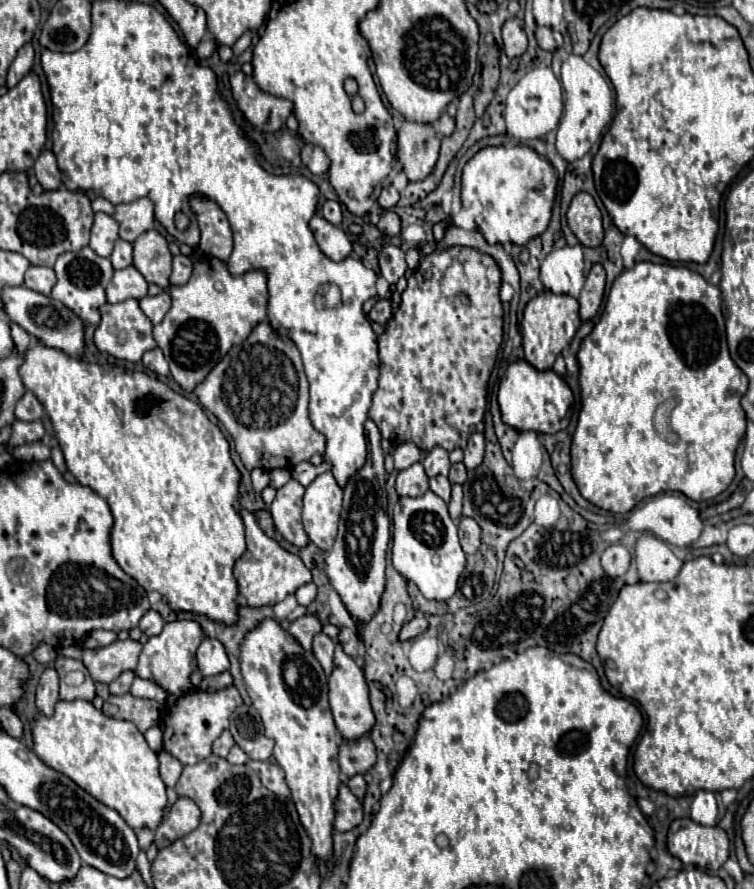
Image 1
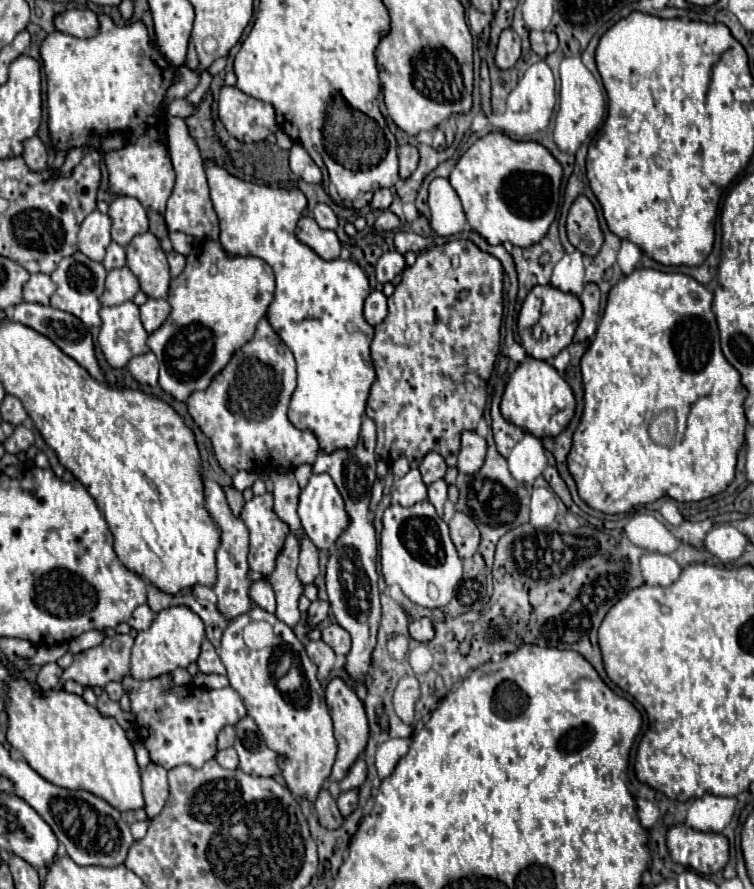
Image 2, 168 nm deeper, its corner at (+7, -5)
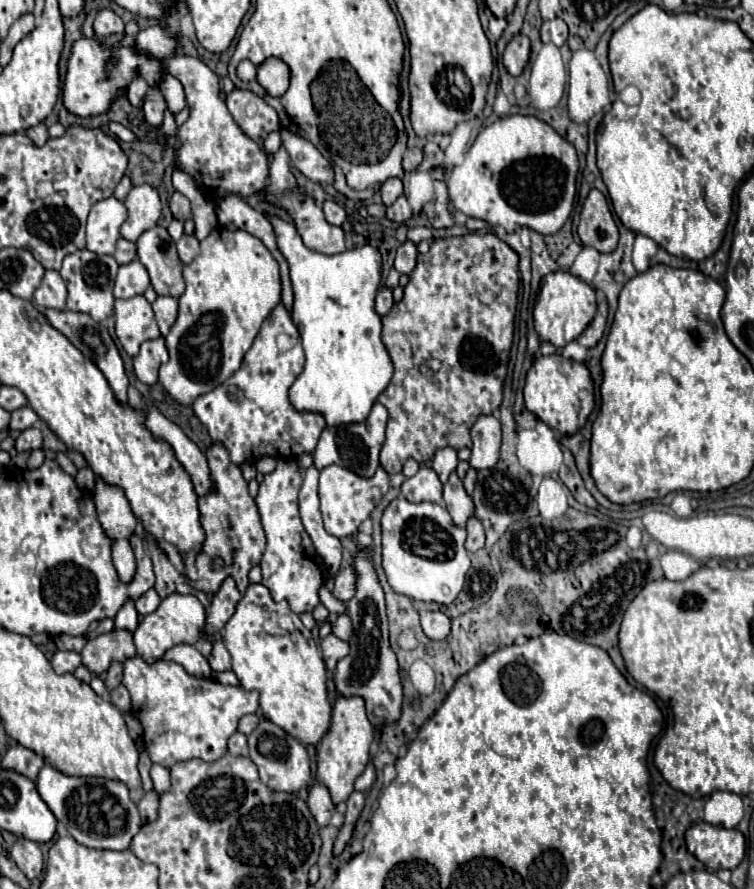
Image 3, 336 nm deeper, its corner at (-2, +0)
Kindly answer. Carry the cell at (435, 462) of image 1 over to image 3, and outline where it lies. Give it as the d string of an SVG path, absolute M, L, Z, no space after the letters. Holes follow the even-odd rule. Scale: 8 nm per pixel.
M444 447L444 449L438 449L436 451L436 457L432 461L432 469L438 473L440 481L446 483L450 473L456 469L458 465L458 457L456 457L456 449L452 447Z

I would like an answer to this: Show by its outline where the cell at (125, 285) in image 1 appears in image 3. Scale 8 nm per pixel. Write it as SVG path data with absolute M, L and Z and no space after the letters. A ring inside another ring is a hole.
M134 259L128 265L120 265L118 277L114 283L114 297L116 299L130 299L130 297L142 295L148 287L150 287L148 271L138 259Z

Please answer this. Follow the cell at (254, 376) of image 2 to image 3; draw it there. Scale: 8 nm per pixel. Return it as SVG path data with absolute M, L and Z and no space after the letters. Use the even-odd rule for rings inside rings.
M278 303L262 323L262 329L250 351L244 355L240 369L220 387L200 395L192 405L198 421L208 429L214 441L222 441L226 445L230 459L236 465L242 465L244 461L258 461L264 455L276 459L296 459L300 453L312 453L320 431L326 427L320 413L296 411L288 401L288 389L304 369L304 351L302 345L296 343L292 349L282 353L276 345L276 335L280 333L300 341L298 329L282 303Z

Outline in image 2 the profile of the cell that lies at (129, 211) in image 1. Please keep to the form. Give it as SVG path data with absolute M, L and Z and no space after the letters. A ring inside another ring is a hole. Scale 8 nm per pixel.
M117 196L109 204L109 218L113 220L113 242L127 246L133 236L147 232L147 210L137 198Z

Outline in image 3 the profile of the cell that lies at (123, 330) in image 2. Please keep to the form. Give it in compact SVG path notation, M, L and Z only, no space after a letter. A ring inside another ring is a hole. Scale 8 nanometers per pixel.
M144 295L132 299L118 299L114 305L116 335L128 355L136 355L144 341L160 337L152 305Z

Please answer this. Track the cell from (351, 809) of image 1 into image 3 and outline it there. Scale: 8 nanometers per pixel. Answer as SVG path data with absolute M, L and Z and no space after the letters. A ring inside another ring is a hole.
M320 783L312 785L310 791L308 791L308 801L306 803L308 803L310 813L316 819L318 827L326 827L330 823L334 811L336 811L336 805L332 803L328 789L324 785L320 785Z

